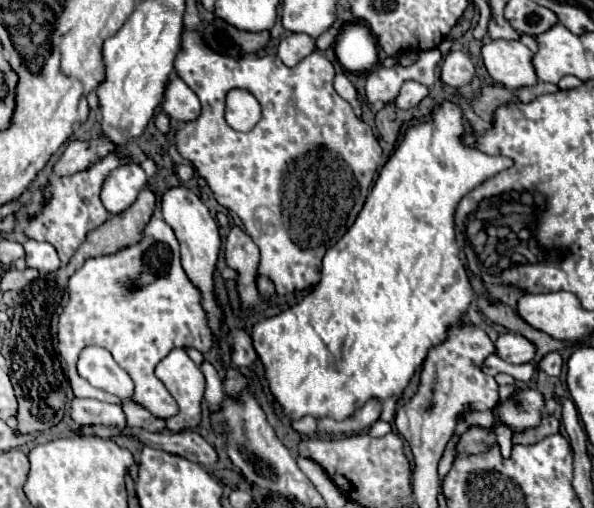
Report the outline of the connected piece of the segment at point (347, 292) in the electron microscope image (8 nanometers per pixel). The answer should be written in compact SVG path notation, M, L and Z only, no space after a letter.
M442 101L442 105L434 111L434 119L428 119L420 125L412 125L410 129L406 129L402 143L396 147L396 151L392 153L392 157L386 161L386 165L380 169L380 175L370 191L370 195L366 197L366 203L362 207L362 211L358 213L354 225L344 233L344 237L326 251L324 261L322 261L322 269L320 269L320 283L316 285L316 289L312 289L298 305L278 313L276 317L268 317L262 319L254 325L252 329L252 341L254 341L254 349L260 355L260 361L266 367L266 377L270 383L270 391L272 395L278 399L278 403L284 407L284 413L290 417L290 413L302 413L304 415L312 415L312 413L326 413L330 417L330 413L354 413L354 409L360 409L370 397L378 397L384 405L384 401L394 399L398 401L398 397L402 395L402 391L408 387L410 379L414 377L416 369L422 365L422 361L426 359L428 351L436 345L440 345L442 341L446 341L448 329L456 323L460 323L460 319L466 315L466 309L472 303L474 291L470 285L470 277L466 271L466 259L460 253L458 241L456 241L456 231L454 231L454 213L456 207L460 203L460 199L470 193L472 189L476 189L482 181L494 177L496 173L500 173L502 169L508 169L514 165L512 159L508 157L498 157L498 155L486 155L480 149L462 143L462 137L466 133L476 135L472 123L464 117L462 111L462 103L464 101Z

